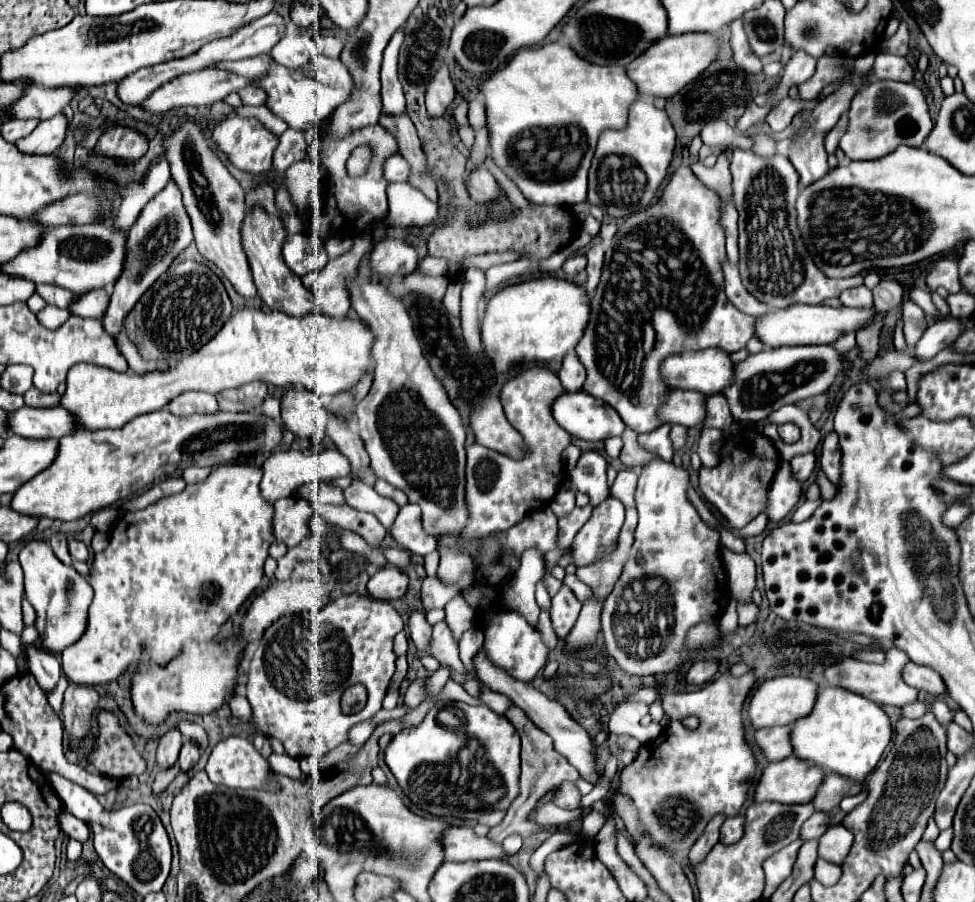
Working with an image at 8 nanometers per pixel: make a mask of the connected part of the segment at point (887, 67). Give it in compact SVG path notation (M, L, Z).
M879 53L873 63L875 79L893 79L893 81L913 81L913 67L905 57Z

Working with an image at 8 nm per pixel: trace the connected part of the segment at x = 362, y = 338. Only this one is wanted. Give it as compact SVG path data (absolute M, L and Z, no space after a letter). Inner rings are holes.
M241 309L227 319L227 323L209 343L205 343L193 355L187 355L181 361L171 363L167 369L137 375L137 373L117 373L113 369L89 363L73 365L67 375L67 389L59 401L59 407L67 409L75 417L79 429L97 431L97 429L117 429L129 423L129 419L137 415L161 411L185 391L205 391L217 395L225 389L237 389L251 381L263 381L283 389L303 385L313 393L317 393L319 397L333 397L339 391L351 389L365 375L365 371L369 369L371 345L373 345L373 333L369 331L369 327L365 327L361 321L353 321L347 317L333 319L321 315L319 311L309 313L305 317L291 317L282 311Z

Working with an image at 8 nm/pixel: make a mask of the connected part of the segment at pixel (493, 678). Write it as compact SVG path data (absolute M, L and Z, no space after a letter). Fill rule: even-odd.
M483 649L475 657L475 667L477 667L475 673L477 673L479 681L483 681L485 685L489 685L493 691L507 695L517 707L521 707L527 713L527 717L553 739L555 749L569 759L569 763L581 773L583 779L591 781L593 785L599 781L599 773L597 773L597 767L595 767L595 761L593 761L593 743L591 743L591 737L587 735L587 731L577 721L573 721L569 717L569 713L565 711L565 707L559 701L549 699L545 693L537 691L535 687L525 687L525 683L515 681L515 679L509 679L509 675L505 675L503 671L497 671L497 667L493 667L489 663L489 659L485 659Z

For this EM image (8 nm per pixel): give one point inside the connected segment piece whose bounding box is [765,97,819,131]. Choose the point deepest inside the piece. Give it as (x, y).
(781, 115)

